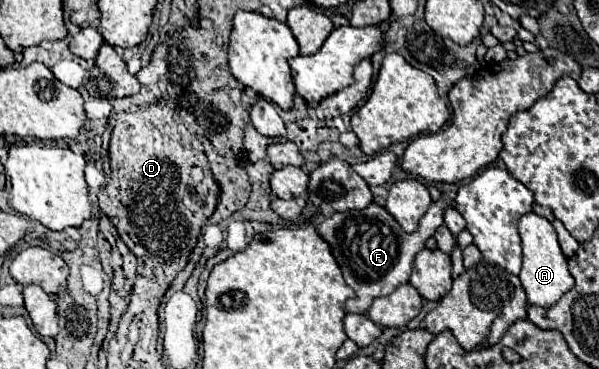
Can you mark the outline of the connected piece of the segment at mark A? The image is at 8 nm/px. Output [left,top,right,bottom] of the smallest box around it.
[519,212,575,308]

